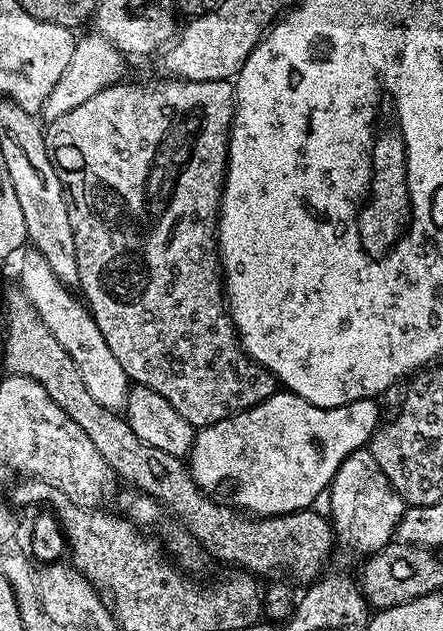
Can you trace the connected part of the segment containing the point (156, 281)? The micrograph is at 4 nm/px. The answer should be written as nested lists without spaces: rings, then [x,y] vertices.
[[[164,80],[141,81],[138,85],[118,83],[99,91],[99,95],[91,95],[91,99],[87,99],[87,103],[79,103],[75,111],[67,111],[67,115],[48,122],[45,142],[61,184],[71,185],[73,193],[83,203],[83,209],[69,209],[75,257],[78,259],[78,286],[80,291],[85,292],[84,304],[92,313],[99,331],[103,331],[107,347],[111,347],[115,359],[119,359],[130,382],[151,387],[163,395],[163,399],[167,399],[167,403],[171,403],[171,407],[175,407],[175,411],[179,411],[187,423],[194,427],[204,427],[228,417],[231,411],[250,409],[263,403],[263,399],[278,392],[279,382],[263,366],[255,364],[241,348],[225,304],[223,274],[215,252],[217,214],[221,208],[221,188],[225,185],[225,165],[229,161],[229,127],[233,123],[234,86],[229,81]]]

